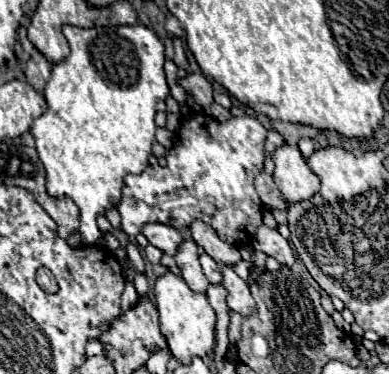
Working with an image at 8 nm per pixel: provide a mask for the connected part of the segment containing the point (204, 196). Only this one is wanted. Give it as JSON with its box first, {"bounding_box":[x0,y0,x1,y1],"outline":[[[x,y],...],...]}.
{"bounding_box":[117,113,267,245],"outline":[[[193,113],[189,117],[183,117],[181,127],[177,131],[177,143],[165,155],[169,169],[147,167],[141,175],[125,177],[123,197],[121,203],[117,205],[117,211],[121,213],[121,231],[125,231],[129,237],[135,237],[137,233],[141,233],[141,227],[145,223],[165,223],[175,229],[187,229],[193,219],[203,219],[217,231],[219,239],[223,239],[225,243],[239,245],[239,231],[241,231],[241,245],[243,241],[245,245],[251,245],[259,225],[263,223],[261,221],[263,203],[255,191],[253,177],[259,171],[263,171],[265,135],[267,129],[261,127],[261,123],[253,117],[233,117],[225,123],[219,123],[217,119],[203,113]]]}

